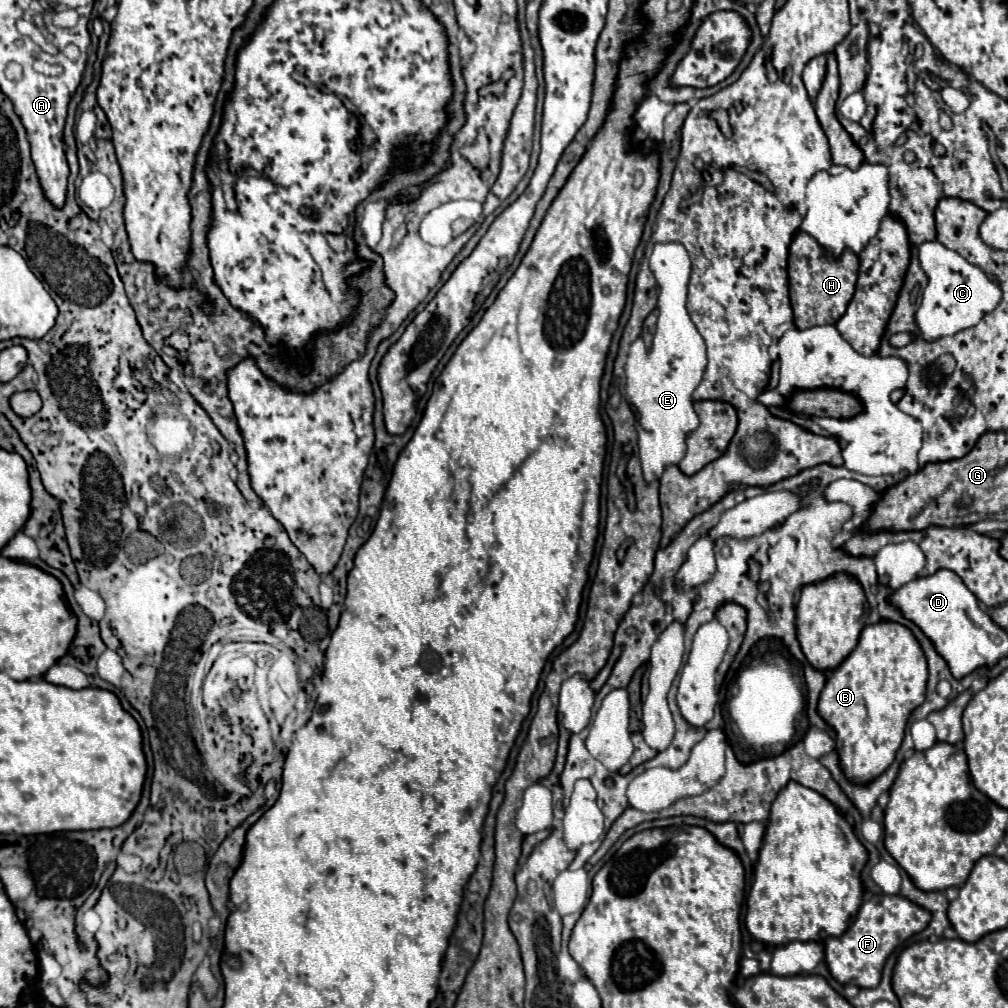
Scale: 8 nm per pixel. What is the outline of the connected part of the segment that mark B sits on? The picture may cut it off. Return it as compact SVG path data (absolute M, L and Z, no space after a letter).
M888 620L866 626L856 648L842 660L840 666L832 670L820 694L818 712L836 730L836 752L840 752L840 764L844 764L844 772L848 772L852 780L874 780L880 772L884 772L884 768L888 768L888 764L892 764L896 750L902 744L904 728L912 710L924 702L926 680L926 656L912 630Z

